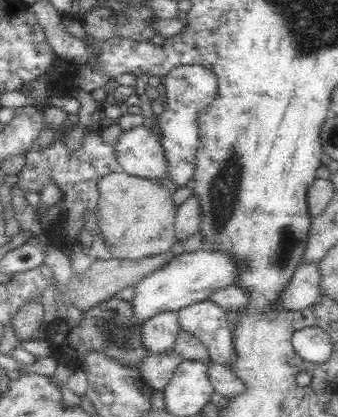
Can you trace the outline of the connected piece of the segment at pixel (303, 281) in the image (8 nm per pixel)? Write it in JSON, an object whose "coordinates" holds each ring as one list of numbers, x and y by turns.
{"coordinates":[[318,262,300,264,278,296,278,306,285,310,303,310,320,301]]}

